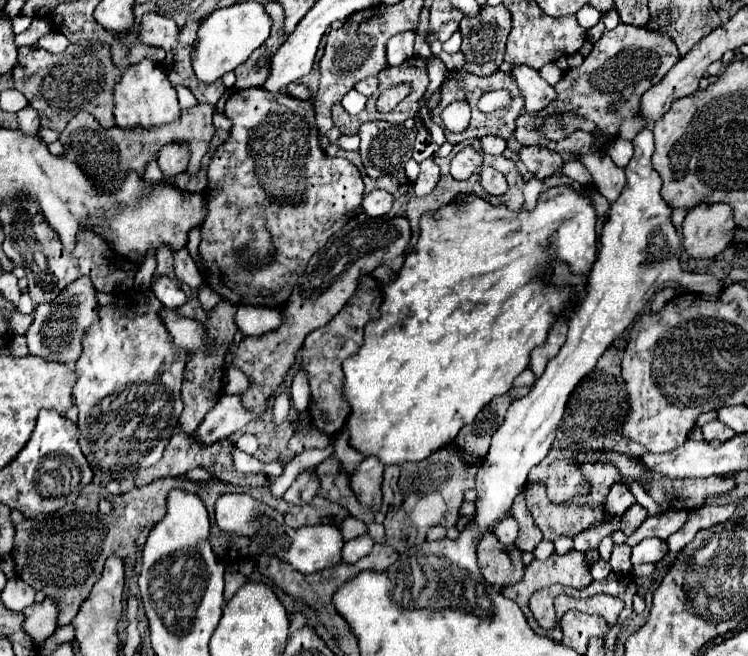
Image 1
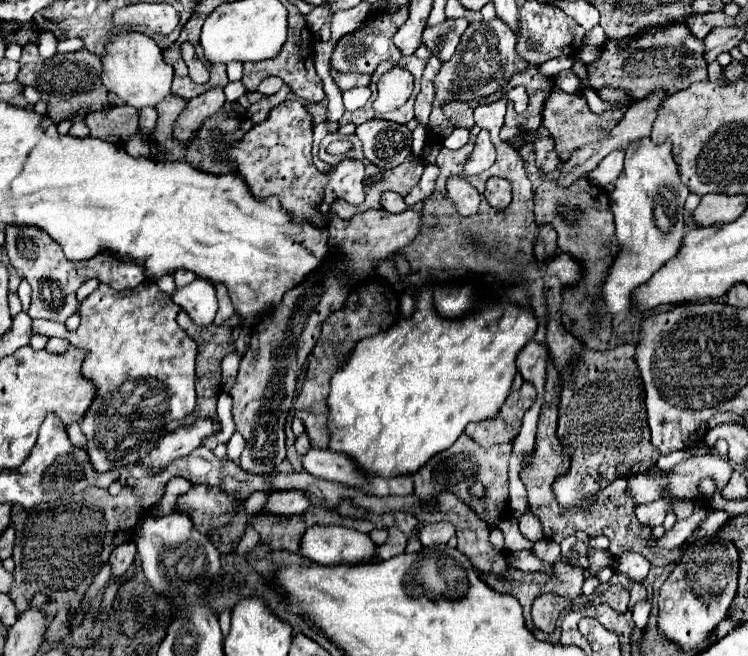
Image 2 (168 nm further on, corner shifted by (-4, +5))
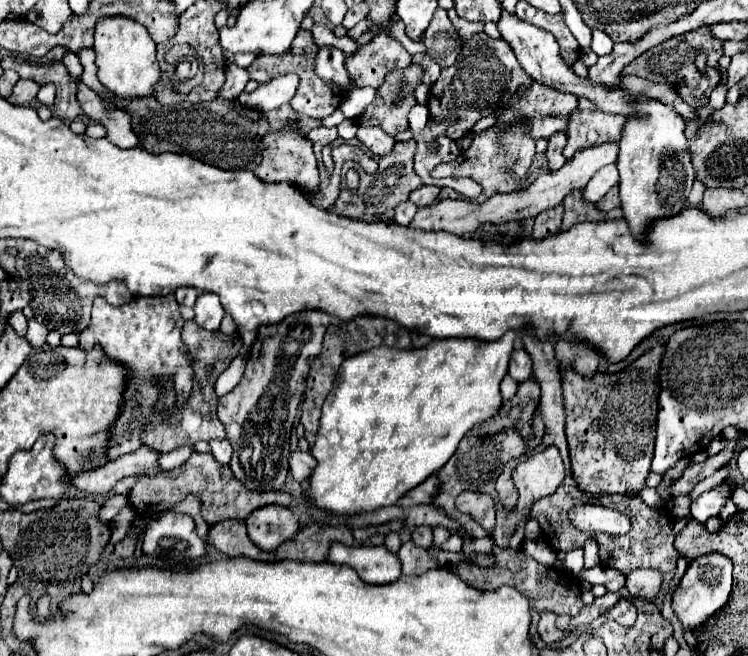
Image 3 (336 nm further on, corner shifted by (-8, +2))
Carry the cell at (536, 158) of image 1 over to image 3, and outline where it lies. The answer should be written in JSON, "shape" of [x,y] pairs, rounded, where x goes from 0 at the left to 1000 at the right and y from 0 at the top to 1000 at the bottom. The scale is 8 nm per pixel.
{"shape":[[[743,201],[733,210],[733,226],[730,226],[730,244],[733,244],[733,256],[735,259],[749,259],[751,250],[757,247],[757,241],[751,238],[757,220],[757,204],[754,201]]]}

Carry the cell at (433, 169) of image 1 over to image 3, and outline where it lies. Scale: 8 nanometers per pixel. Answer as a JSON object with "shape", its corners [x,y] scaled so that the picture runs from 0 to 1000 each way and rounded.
{"shape":[[[564,284],[559,290],[553,290],[548,296],[548,305],[559,314],[559,317],[567,317],[567,314],[575,314],[586,305],[586,296],[588,296],[588,287],[586,284]]]}

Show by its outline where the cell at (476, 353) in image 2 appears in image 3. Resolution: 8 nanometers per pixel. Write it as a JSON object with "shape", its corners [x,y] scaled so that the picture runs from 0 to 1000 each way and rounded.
{"shape":[[[676,506],[668,518],[578,518],[567,530],[521,530],[508,527],[481,537],[460,549],[455,558],[449,591],[439,601],[430,619],[428,652],[417,695],[425,701],[414,726],[409,756],[444,784],[495,780],[511,771],[524,771],[545,747],[567,735],[588,716],[610,689],[612,674],[631,649],[658,640],[671,619],[668,582],[679,564],[679,549],[687,537],[690,506]]]}

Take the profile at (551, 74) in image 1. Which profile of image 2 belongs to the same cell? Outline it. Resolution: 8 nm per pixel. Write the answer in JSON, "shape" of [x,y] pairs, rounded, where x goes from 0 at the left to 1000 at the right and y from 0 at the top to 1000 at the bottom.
{"shape":[[[763,105],[743,114],[742,128],[759,143],[771,143],[774,139],[774,120]]]}

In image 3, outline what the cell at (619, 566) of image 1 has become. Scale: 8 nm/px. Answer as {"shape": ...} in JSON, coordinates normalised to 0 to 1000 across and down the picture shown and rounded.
{"shape":[[[850,869],[837,878],[837,896],[842,909],[856,909],[864,915],[874,915],[880,909],[885,890],[885,875],[877,869]]]}

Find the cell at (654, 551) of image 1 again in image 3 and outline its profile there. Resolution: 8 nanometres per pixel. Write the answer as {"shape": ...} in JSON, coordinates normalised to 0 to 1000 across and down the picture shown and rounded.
{"shape":[[[968,735],[965,741],[955,744],[955,747],[947,747],[941,753],[936,753],[925,771],[922,771],[922,780],[925,780],[925,790],[936,799],[944,799],[947,790],[952,787],[960,787],[963,774],[968,771],[968,762],[979,753],[979,735]]]}

